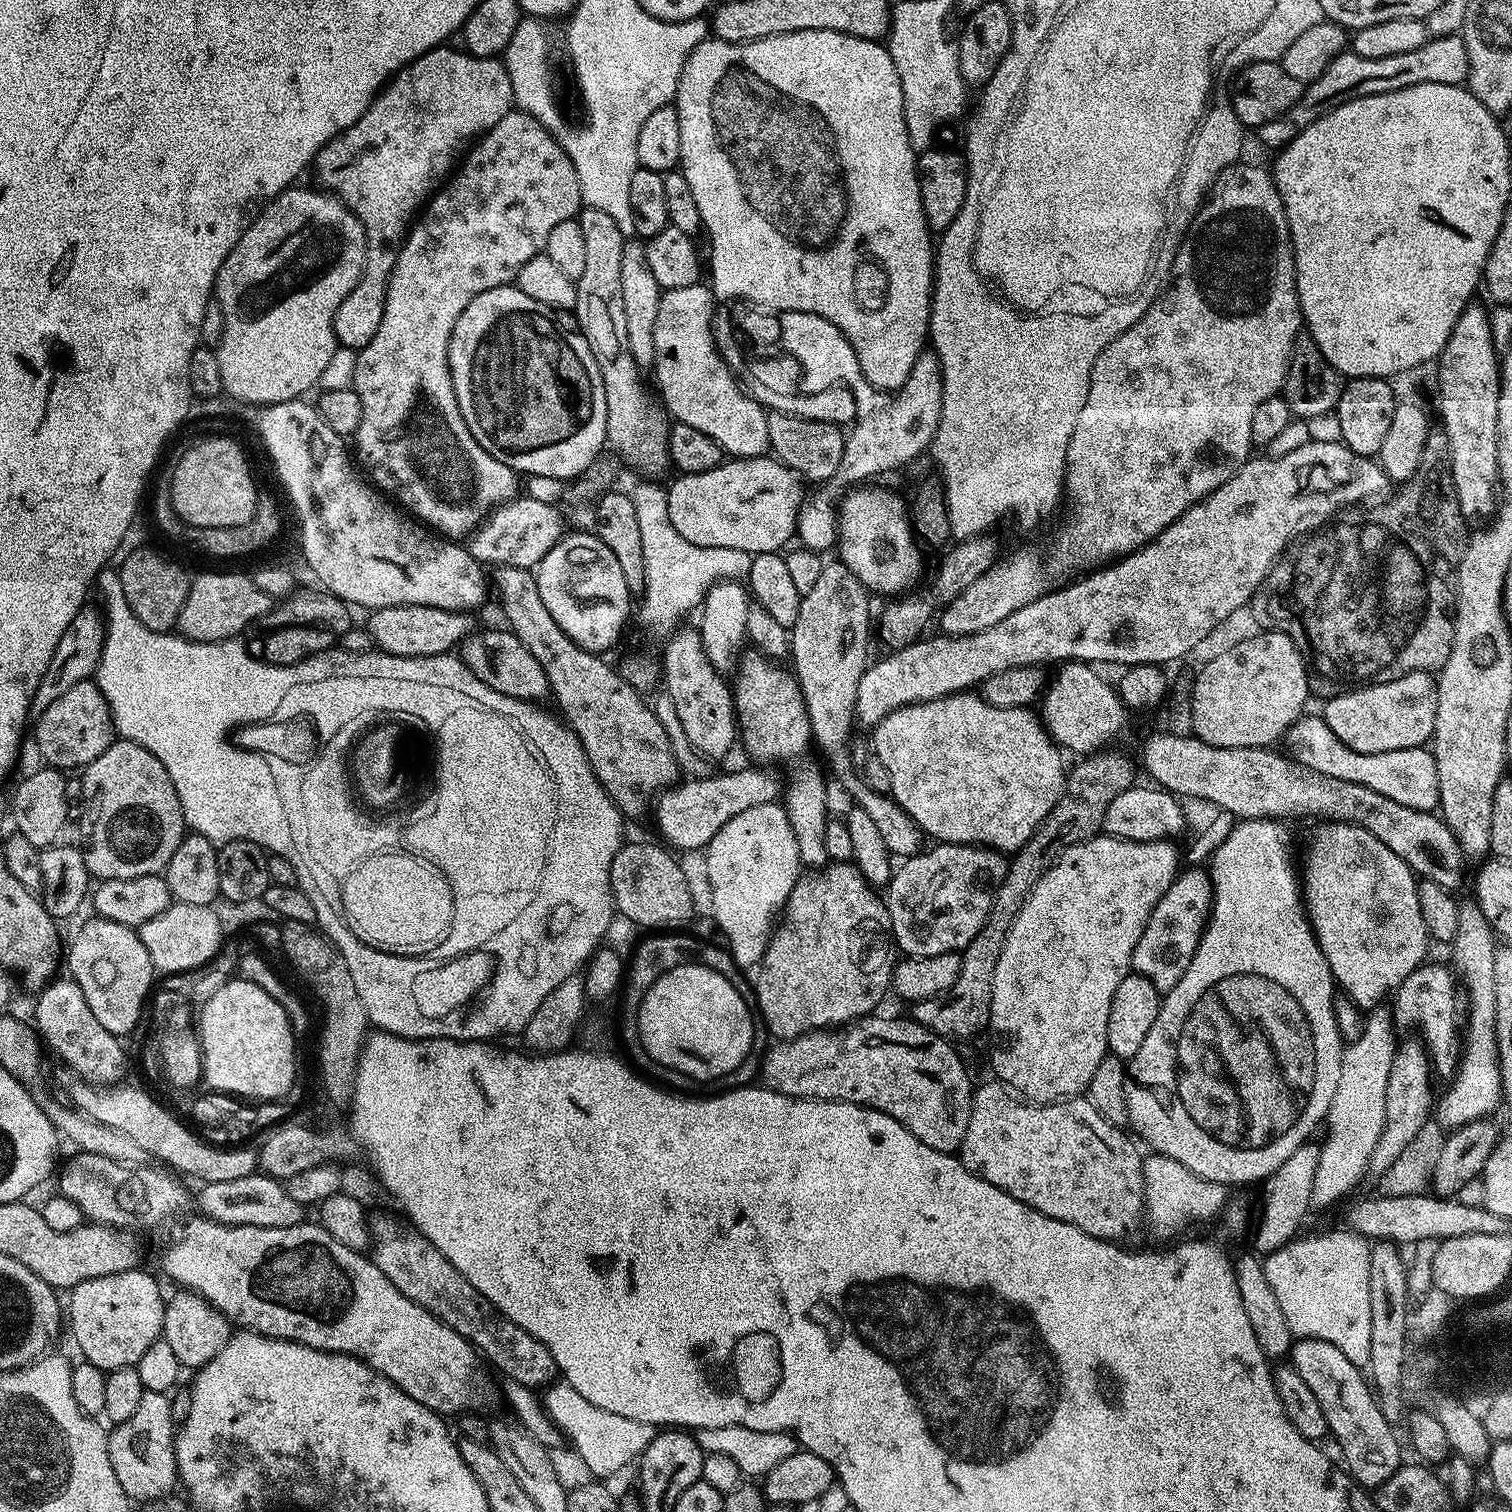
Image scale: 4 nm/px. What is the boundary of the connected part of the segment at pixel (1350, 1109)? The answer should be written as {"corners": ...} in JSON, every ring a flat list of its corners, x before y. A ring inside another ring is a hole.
{"corners":[[1377,1006,1367,1013,1366,1019,1363,1021,1360,1029,1360,1036,1357,1040,1351,1041,1340,1053,1340,1073,1338,1074,1338,1090,1334,1094,1334,1098,1330,1102,1328,1107,1328,1115,1326,1117,1326,1128,1328,1124,1328,1137,1322,1140,1320,1144,1320,1161,1318,1162,1318,1171,1314,1174,1314,1190,1312,1191,1313,1205,1318,1209,1324,1208,1327,1204,1335,1202,1339,1196,1348,1196,1360,1183,1364,1180,1364,1175,1369,1174,1372,1167,1372,1155,1376,1153,1376,1147,1378,1146,1378,1140,1384,1129,1384,1119,1386,1118,1386,1086,1388,1085,1388,1079,1390,1078,1390,1070,1394,1063,1394,1054,1392,1057,1392,1036,1388,1033,1388,1016,1390,1020,1390,1012,1387,1007]]}

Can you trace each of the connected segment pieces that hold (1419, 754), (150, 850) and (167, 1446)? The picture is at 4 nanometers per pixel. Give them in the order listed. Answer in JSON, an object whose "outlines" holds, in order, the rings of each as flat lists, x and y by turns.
{"outlines":[[[1316,718,1308,724,1308,733,1304,740,1308,743,1307,767,1321,772,1346,784,1355,784,1361,789,1376,792,1387,800,1398,802,1407,808,1419,812,1431,812,1440,807,1438,790,1438,766,1427,747,1390,750,1382,754,1362,754,1346,747,1337,738,1322,718]],[[116,738,113,739,112,744,105,752,98,754,98,758,94,758,94,762,86,765,82,775,84,775,84,800,88,803,88,816,92,819,92,829,88,832,88,848,85,847,83,849,84,861,88,867,89,877,95,878,97,881,121,880,122,878,155,876,163,873,164,869,168,867,174,850,178,850,178,846,183,842,186,835,182,806,178,802,178,790,174,790,174,782,170,782,170,774,166,770,166,766,162,766,162,762,158,762,158,758,154,758,154,754,150,754,150,750,146,750,129,740]],[[144,1391,133,1417,108,1432,110,1466,114,1466,114,1475,133,1502,162,1500,173,1495,175,1488,172,1487,178,1484,177,1429,174,1424,172,1428,172,1404,168,1399,165,1393]]]}

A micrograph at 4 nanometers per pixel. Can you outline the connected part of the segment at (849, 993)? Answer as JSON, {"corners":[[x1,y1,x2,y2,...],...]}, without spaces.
{"corners":[[832,862,823,872,824,876,817,880,800,878,797,881,786,901,788,921,777,936,775,933,771,937,759,969,760,981,757,979,754,984,754,1004,756,1000,759,1019,762,1024,764,1019,769,1034,780,1042,832,1030,835,1024,848,1026,875,1013,894,984,894,937,885,903,872,893,873,887,864,881,855,863]]}

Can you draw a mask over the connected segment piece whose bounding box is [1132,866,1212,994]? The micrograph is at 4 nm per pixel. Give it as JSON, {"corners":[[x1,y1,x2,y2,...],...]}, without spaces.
{"corners":[[1192,866,1187,870,1189,872,1181,871,1177,875,1154,906,1146,922,1146,930,1142,930,1142,938,1138,938,1138,946,1134,946,1132,955,1132,972,1150,978,1150,982,1154,982,1162,994,1167,994,1178,978,1182,978,1186,966,1190,966,1210,914,1212,883,1209,875,1200,866]]}

